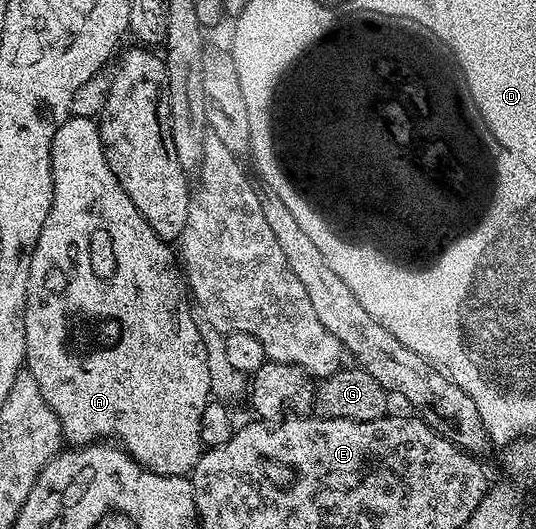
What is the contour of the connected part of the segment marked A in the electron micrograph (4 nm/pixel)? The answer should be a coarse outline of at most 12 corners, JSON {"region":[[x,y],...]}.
{"region":[[54,132],[26,370],[73,447],[191,475],[207,350],[173,247]]}

